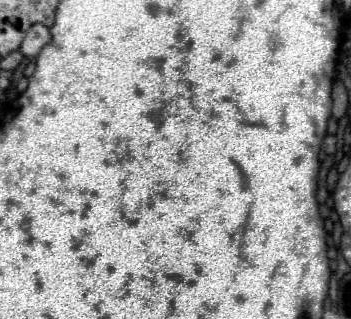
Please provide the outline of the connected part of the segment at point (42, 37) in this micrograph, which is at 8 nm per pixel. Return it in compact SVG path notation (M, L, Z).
M33 24L21 44L21 52L27 56L27 58L35 58L39 54L39 50L51 40L51 34L49 34L49 28L43 26L43 24Z

